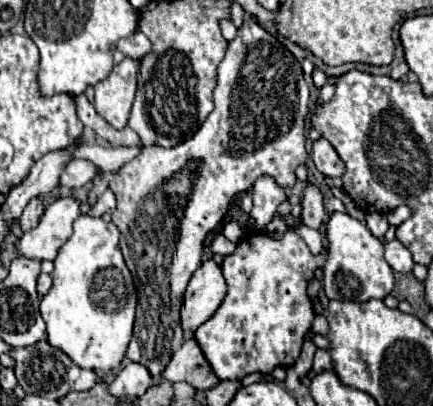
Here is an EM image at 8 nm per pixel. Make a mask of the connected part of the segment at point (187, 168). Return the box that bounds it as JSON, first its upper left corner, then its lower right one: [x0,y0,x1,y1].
[98,17,310,383]

